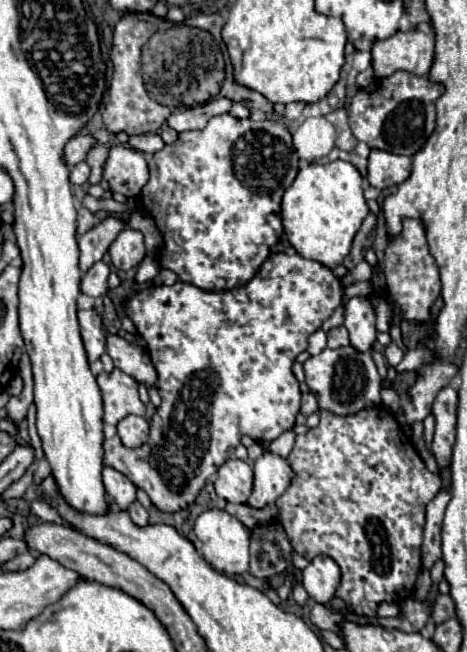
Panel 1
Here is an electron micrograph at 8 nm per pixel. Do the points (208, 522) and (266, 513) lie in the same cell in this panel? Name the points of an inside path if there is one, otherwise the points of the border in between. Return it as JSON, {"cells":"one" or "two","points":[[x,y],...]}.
{"cells":"two","points":[[225,509],[228,514],[235,516],[251,531]]}

